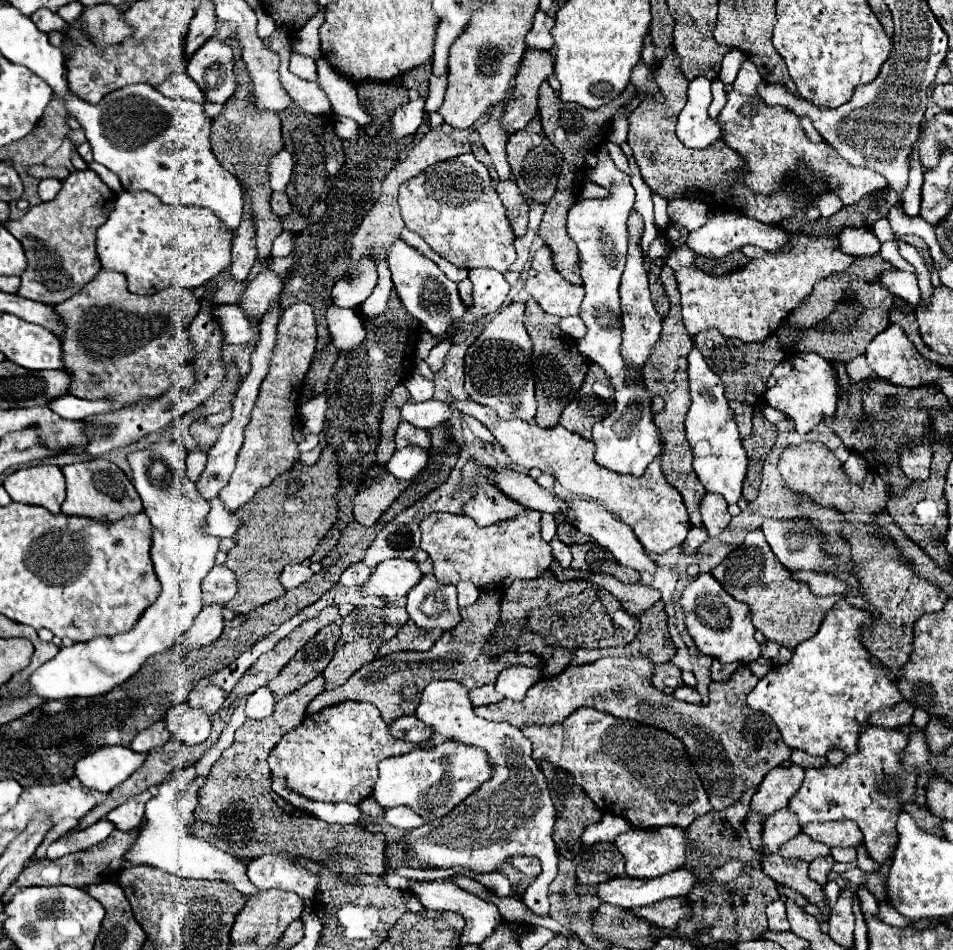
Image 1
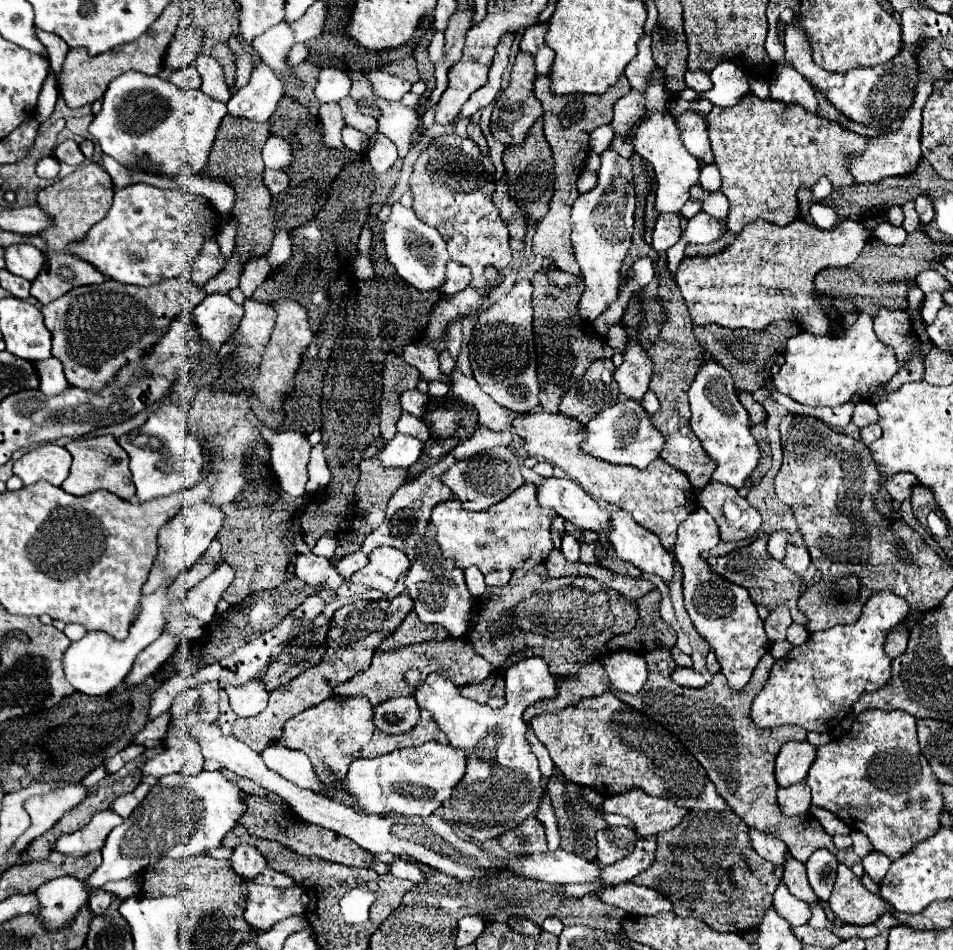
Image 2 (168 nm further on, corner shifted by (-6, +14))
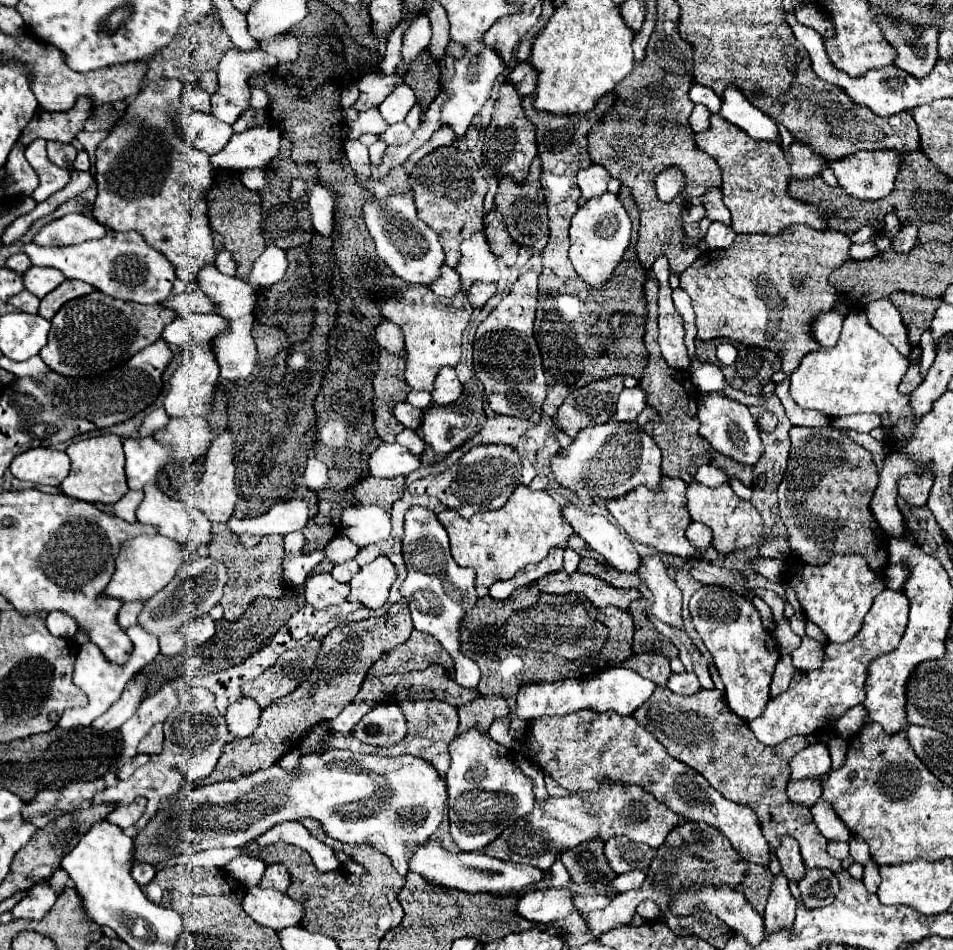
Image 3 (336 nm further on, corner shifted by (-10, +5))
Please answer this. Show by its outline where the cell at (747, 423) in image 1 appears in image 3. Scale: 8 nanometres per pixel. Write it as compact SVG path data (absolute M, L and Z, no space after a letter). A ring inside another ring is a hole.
M762 411L760 415L758 415L758 427L760 427L760 431L766 431L766 433L772 433L774 429L776 429L776 425L778 425L778 419L776 419L776 415L774 413L770 413L770 411Z

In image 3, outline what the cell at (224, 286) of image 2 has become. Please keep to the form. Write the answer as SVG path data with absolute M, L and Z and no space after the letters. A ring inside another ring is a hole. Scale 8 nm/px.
M200 289L194 291L186 291L182 295L176 295L174 299L166 301L166 305L170 309L174 309L180 315L192 315L192 313L212 313L214 305L210 301L210 297L206 297L206 293L202 293Z

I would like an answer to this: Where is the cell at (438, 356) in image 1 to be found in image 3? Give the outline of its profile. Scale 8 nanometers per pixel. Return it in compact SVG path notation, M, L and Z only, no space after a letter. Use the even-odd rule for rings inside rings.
M442 367L436 381L434 381L434 389L432 389L432 403L438 405L450 405L452 401L456 401L462 393L462 385L456 377L454 367Z

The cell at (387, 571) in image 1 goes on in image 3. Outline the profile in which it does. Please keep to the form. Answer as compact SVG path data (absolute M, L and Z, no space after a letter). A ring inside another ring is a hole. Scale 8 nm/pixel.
M378 557L350 579L348 601L360 601L368 609L380 609L388 601L396 577L398 569L394 563L388 557Z

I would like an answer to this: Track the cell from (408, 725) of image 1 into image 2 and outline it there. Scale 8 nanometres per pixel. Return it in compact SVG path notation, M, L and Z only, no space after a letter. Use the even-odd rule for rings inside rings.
M414 696L406 698L394 698L394 700L384 700L374 708L374 724L378 730L386 734L400 734L408 732L416 722L418 722L418 704Z

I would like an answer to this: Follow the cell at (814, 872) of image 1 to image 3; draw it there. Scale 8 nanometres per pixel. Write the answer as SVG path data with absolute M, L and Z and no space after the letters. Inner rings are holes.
M814 867L814 869L806 871L806 875L798 883L798 887L802 891L804 905L808 909L816 909L816 907L826 907L834 901L836 893L838 893L838 879L830 869Z

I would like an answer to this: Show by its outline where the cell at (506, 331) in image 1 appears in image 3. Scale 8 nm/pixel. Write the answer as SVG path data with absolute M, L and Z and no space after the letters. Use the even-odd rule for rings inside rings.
M524 273L512 285L510 295L478 325L474 339L474 371L484 385L490 409L500 415L540 421L542 401L546 397L546 379L540 359L540 349L534 339L534 313L538 303L538 275Z

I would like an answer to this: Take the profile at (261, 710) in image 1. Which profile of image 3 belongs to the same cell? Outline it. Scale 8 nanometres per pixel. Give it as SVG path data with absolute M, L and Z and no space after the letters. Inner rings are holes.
M240 697L236 703L232 703L226 709L228 729L236 737L246 737L246 735L254 733L254 729L258 727L260 713L262 713L262 709L252 697Z

